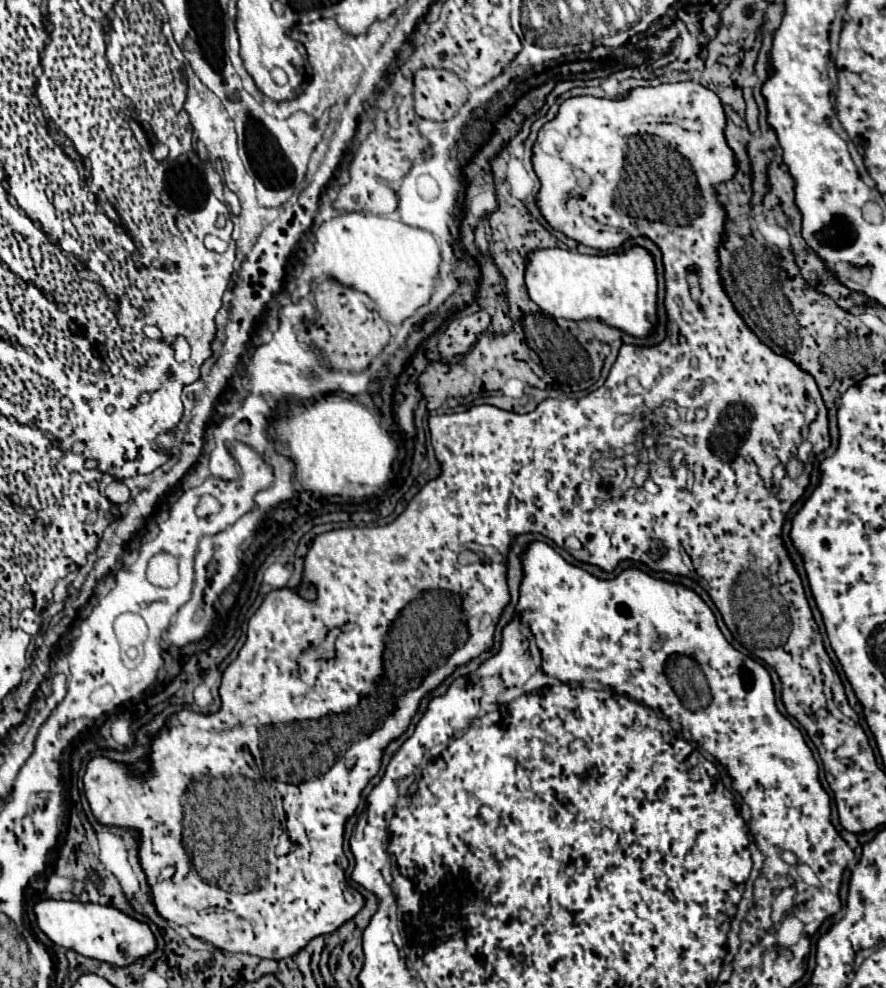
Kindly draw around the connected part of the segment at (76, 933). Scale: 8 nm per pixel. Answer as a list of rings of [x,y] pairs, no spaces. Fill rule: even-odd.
[[[42,900],[34,906],[34,914],[40,930],[54,944],[100,962],[126,966],[136,958],[150,954],[156,946],[156,940],[146,924],[118,912],[112,906],[100,906],[92,902],[84,904],[84,902],[66,902],[66,900]],[[124,954],[128,954],[128,958],[124,958]]]

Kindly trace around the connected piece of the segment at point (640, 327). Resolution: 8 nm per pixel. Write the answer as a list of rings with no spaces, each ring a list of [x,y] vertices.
[[[564,248],[530,250],[524,280],[530,298],[554,318],[602,320],[632,336],[648,336],[656,324],[656,268],[644,248],[610,256],[586,256]]]

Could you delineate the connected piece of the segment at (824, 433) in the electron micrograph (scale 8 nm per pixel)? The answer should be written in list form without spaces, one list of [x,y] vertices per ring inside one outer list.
[[[812,392],[812,400],[816,402],[818,406],[818,414],[816,414],[816,420],[810,424],[812,428],[812,452],[826,452],[830,448],[830,434],[828,434],[828,418],[826,418],[826,408],[824,408],[824,402],[820,398],[818,392]]]

